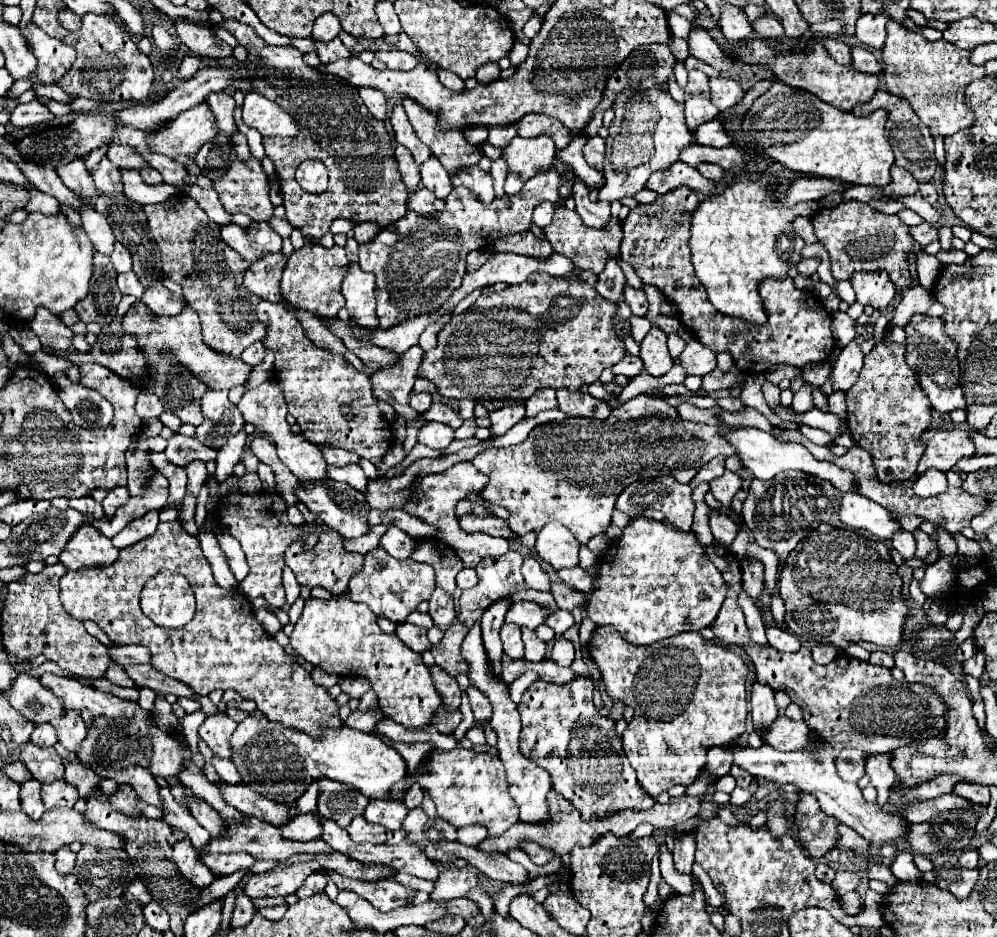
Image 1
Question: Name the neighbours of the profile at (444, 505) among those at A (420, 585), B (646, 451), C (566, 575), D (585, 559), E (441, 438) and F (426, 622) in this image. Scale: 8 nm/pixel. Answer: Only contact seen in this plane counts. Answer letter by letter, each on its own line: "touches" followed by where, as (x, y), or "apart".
A: apart
B: touches (481, 473)
C: apart
D: apart
E: apart
F: apart

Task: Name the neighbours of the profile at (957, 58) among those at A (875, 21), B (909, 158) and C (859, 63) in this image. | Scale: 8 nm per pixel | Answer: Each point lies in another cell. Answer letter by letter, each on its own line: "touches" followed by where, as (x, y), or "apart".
A: touches (885, 35)
B: touches (911, 109)
C: touches (880, 63)

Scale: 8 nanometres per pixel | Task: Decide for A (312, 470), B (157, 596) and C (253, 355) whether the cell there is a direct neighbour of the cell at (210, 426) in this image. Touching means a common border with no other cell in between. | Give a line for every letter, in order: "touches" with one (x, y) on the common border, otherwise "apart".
A: touches (240, 413)
B: apart
C: apart

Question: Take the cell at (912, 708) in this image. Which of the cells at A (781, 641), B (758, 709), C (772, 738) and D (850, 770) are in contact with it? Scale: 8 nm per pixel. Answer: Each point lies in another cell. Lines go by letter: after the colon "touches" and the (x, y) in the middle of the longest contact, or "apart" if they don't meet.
A: touches (783, 653)
B: touches (766, 684)
C: touches (808, 727)
D: touches (853, 748)

